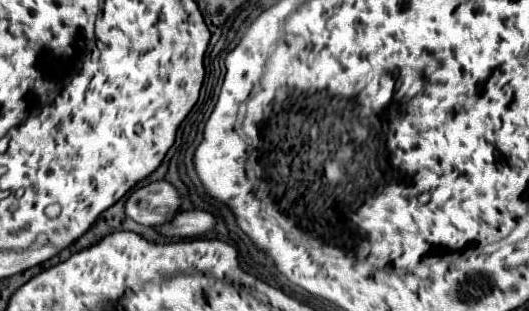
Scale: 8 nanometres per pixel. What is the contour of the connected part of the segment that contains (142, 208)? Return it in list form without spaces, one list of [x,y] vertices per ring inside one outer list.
[[[167,181],[149,183],[133,191],[125,203],[125,213],[143,225],[169,223],[181,209],[181,197],[177,189]]]

